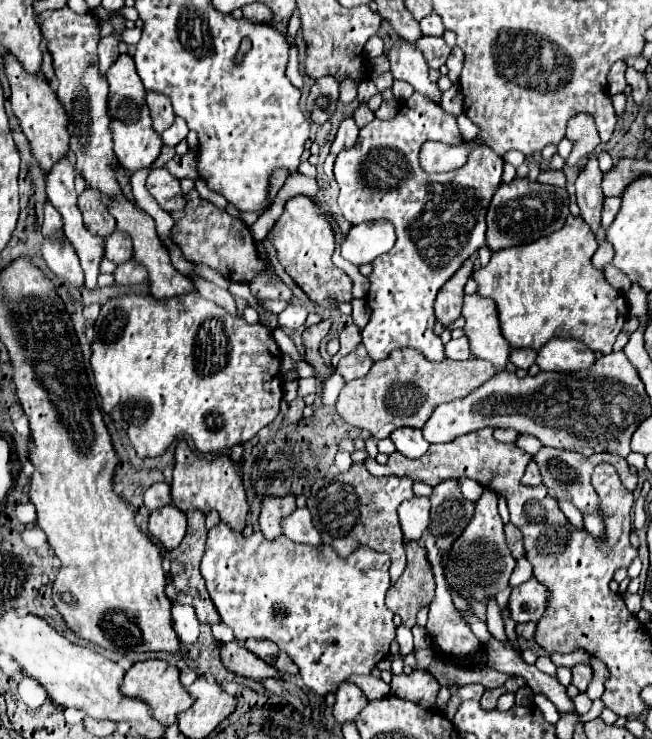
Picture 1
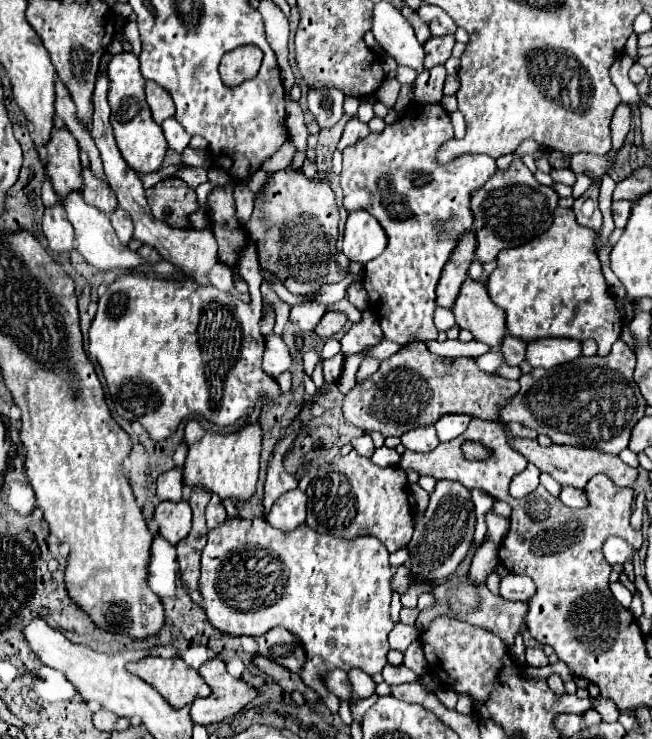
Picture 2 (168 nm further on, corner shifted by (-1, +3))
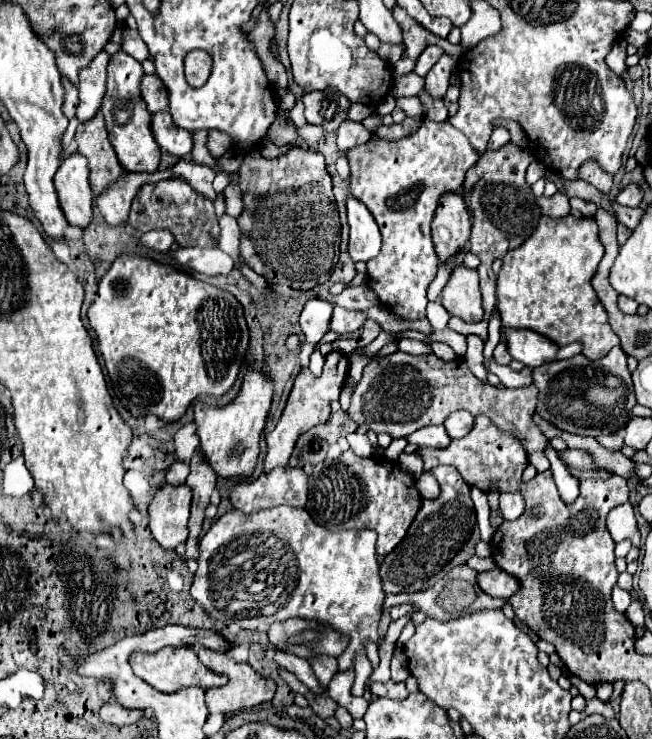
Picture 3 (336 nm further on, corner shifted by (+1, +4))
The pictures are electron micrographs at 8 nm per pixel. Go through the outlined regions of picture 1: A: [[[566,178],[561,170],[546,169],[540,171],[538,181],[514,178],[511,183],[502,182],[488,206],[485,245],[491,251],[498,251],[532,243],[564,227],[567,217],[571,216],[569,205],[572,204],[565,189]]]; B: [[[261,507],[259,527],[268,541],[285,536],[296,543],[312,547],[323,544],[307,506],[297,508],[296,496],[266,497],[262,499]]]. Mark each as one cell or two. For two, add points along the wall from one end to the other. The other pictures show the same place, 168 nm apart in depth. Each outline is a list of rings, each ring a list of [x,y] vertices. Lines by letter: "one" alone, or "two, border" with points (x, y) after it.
A: two, border (538, 181), (551, 184), (564, 187)
B: two, border (297, 508), (282, 520), (281, 527), (284, 535)

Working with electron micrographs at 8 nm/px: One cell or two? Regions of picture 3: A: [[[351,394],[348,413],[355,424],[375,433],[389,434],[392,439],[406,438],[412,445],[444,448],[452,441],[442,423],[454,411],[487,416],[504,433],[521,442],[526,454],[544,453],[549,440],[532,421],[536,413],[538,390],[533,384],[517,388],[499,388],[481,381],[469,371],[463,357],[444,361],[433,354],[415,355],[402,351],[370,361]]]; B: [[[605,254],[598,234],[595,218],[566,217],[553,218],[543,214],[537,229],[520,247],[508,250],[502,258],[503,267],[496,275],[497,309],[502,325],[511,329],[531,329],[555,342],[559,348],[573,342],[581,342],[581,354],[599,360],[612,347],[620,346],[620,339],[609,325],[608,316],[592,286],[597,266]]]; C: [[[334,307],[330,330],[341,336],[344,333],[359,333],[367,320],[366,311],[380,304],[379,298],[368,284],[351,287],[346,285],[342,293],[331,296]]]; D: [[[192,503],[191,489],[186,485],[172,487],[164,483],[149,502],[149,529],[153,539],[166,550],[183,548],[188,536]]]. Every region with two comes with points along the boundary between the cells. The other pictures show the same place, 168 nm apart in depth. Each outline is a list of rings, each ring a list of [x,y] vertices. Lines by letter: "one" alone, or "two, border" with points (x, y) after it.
A: two, border (441, 424), (420, 427), (406, 438)
B: one
C: two, border (334, 304), (339, 304), (347, 309), (365, 312)
D: one

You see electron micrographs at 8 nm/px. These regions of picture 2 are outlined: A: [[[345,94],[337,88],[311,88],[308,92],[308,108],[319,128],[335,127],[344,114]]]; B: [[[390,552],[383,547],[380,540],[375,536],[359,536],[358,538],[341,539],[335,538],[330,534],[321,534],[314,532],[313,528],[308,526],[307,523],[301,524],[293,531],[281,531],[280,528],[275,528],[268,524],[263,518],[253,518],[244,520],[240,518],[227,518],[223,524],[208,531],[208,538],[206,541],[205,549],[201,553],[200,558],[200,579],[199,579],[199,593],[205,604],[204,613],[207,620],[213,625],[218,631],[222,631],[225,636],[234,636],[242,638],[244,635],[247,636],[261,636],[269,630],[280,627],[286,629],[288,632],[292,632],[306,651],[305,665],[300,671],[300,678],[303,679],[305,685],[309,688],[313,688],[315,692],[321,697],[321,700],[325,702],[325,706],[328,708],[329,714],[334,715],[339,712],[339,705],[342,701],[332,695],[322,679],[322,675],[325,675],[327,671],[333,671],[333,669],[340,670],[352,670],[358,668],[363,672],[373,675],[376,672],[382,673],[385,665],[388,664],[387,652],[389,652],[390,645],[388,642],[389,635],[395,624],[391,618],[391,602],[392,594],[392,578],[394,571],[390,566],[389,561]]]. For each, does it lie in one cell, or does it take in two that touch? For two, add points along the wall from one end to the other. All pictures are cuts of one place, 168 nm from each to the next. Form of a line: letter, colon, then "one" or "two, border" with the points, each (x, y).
A: one
B: one

